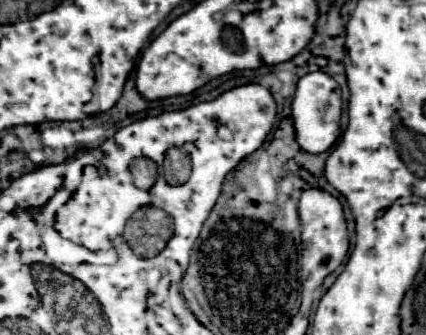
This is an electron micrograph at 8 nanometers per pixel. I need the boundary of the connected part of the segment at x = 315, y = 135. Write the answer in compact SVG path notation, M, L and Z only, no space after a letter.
M323 71L307 73L305 77L299 79L295 99L291 105L291 115L293 115L293 125L295 125L295 139L303 151L317 155L323 153L334 146L340 138L342 131L339 129L341 121L341 89L333 77L329 77Z

